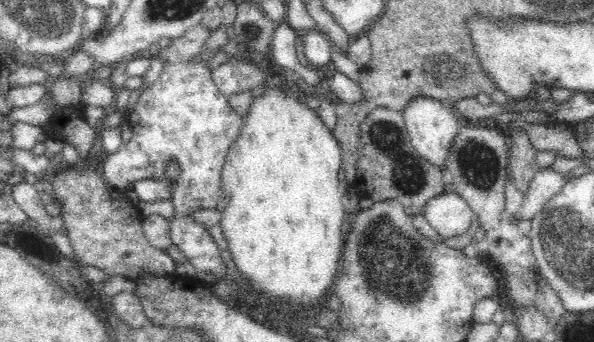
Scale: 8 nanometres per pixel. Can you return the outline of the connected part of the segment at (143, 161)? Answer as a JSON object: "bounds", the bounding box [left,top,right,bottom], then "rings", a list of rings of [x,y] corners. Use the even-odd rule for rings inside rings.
{"bounds":[103,25,244,277],"rings":[[[204,25],[200,27],[200,37],[190,37],[190,45],[182,45],[182,53],[176,55],[157,55],[163,63],[160,77],[154,81],[150,89],[142,92],[134,109],[127,112],[128,125],[132,128],[132,137],[129,142],[123,144],[116,153],[108,154],[103,164],[103,178],[112,187],[118,190],[128,188],[128,183],[142,179],[164,180],[170,184],[172,203],[176,208],[176,215],[170,221],[170,237],[173,244],[182,250],[189,262],[197,269],[212,273],[218,277],[226,273],[226,263],[220,257],[220,248],[212,239],[209,229],[203,223],[193,220],[192,214],[199,209],[214,209],[216,203],[223,198],[221,175],[223,172],[226,155],[230,151],[232,141],[236,135],[240,135],[240,127],[244,125],[243,117],[230,106],[224,95],[218,90],[218,86],[212,80],[212,69],[207,61],[197,61],[200,53],[208,53],[206,41],[210,37],[209,31]],[[174,158],[180,166],[178,179],[169,179],[165,175],[165,165],[169,159]]]}

